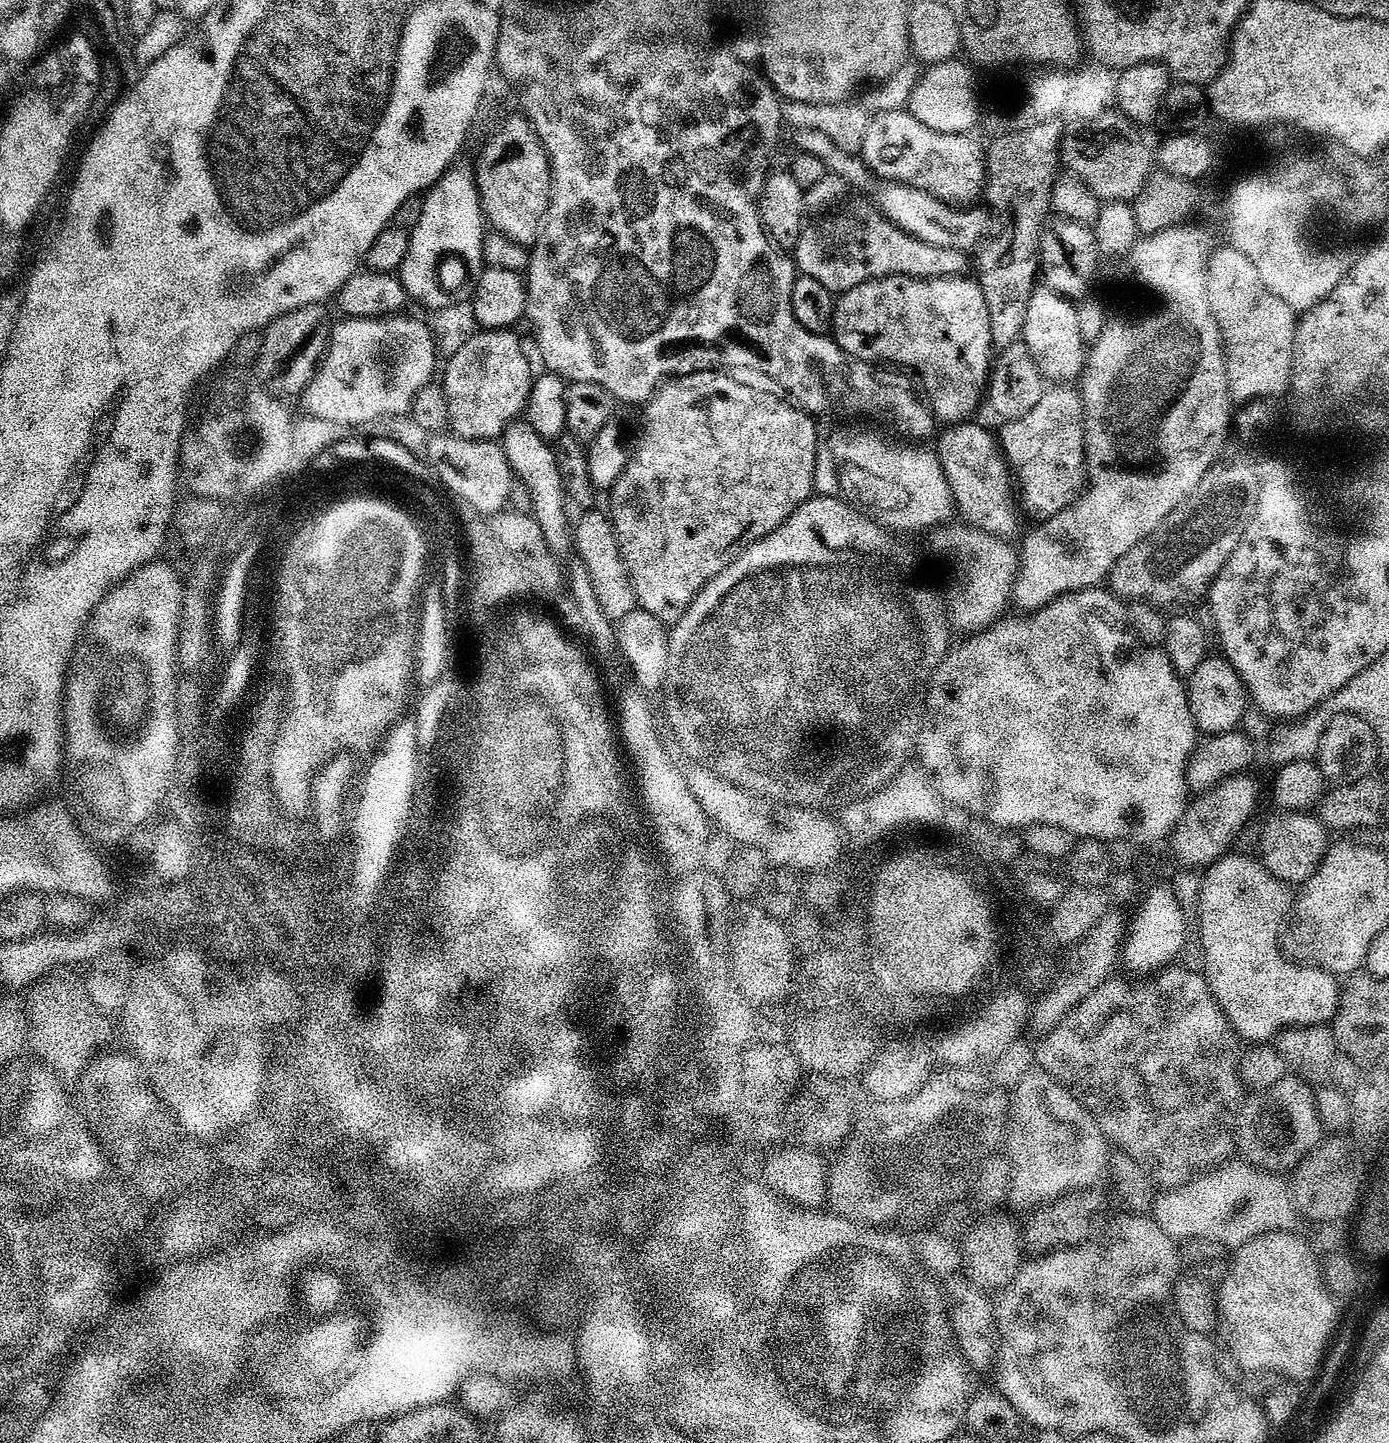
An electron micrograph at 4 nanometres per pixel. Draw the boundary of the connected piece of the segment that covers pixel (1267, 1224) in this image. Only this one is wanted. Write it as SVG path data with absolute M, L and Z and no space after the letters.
M1247 1162L1232 1163L1225 1163L1205 1175L1197 1176L1195 1180L1182 1185L1181 1188L1161 1191L1154 1205L1156 1225L1177 1242L1209 1240L1218 1242L1230 1250L1239 1250L1251 1240L1257 1240L1260 1236L1268 1236L1271 1232L1295 1233L1298 1213L1289 1185L1283 1184L1280 1181L1283 1179L1279 1175L1254 1168Z

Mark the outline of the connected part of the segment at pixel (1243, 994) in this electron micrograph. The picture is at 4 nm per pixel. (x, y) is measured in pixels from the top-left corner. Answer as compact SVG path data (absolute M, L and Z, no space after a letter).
M1229 854L1217 860L1207 869L1200 889L1200 940L1204 950L1203 975L1208 981L1214 998L1228 1015L1228 1021L1236 1029L1236 1035L1248 1042L1272 1042L1289 1028L1308 1028L1311 1024L1328 1024L1340 1008L1341 985L1337 977L1324 969L1293 962L1280 949L1280 927L1284 919L1294 912L1294 892L1270 870L1264 868L1259 859Z

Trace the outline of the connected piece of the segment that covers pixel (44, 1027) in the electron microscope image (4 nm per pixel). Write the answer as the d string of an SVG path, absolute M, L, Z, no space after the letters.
M49 978L42 984L42 988L48 991L48 1000L44 1000L40 992L31 993L33 1004L30 1004L31 1015L28 1017L30 1048L44 1059L41 1061L57 1076L80 1076L91 1064L93 1067L97 1057L107 1049L104 1047L107 1046L108 1040L104 1037L103 1030L96 1025L102 1020L102 1016L90 1002L83 987L75 988L74 985L68 984L65 988L56 988L54 981L55 979Z

